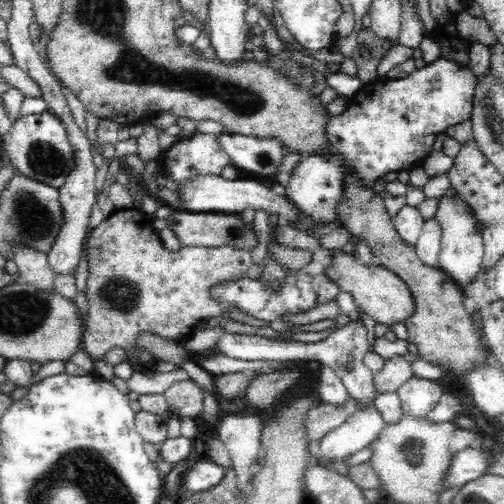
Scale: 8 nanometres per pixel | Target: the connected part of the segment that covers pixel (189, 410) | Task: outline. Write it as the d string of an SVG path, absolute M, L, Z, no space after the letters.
M192 379L175 382L163 395L169 404L169 410L178 418L193 418L203 411L203 391Z

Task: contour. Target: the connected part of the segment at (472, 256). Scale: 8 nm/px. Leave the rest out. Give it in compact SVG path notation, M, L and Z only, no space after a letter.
M454 188L450 189L446 194L442 195L438 204L438 212L435 216L436 221L440 223L442 227L441 236L441 249L439 254L440 269L449 276L460 288L464 288L468 283L471 283L476 275L481 271L483 263L483 242L480 233L477 233L475 223L477 222L475 218L470 218L467 211L467 204L460 198L456 197L454 199Z

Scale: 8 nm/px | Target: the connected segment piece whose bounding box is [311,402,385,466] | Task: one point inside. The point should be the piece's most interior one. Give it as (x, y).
(366, 423)

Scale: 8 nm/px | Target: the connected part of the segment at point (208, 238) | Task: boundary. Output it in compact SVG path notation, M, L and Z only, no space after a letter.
M174 211L166 220L166 225L178 238L182 247L231 246L247 248L256 246L253 228L246 228L237 214L188 214Z

